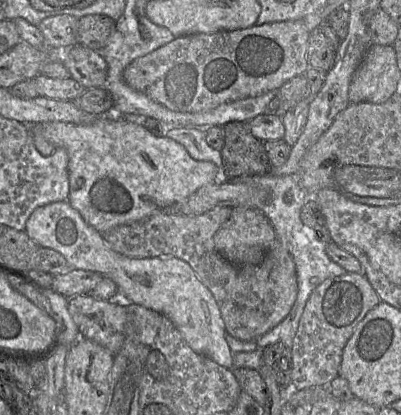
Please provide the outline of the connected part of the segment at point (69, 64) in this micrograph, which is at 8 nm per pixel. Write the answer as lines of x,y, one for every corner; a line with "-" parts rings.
74,45
61,51
56,50
56,60
68,69
73,79
87,89
103,88
108,65
100,52
82,45

